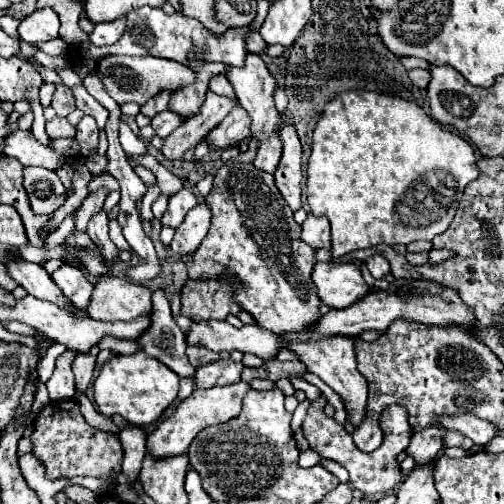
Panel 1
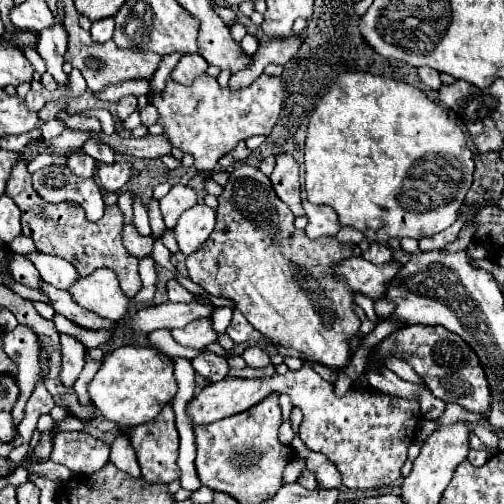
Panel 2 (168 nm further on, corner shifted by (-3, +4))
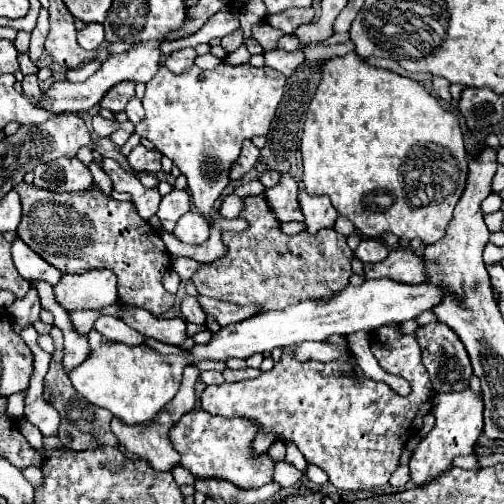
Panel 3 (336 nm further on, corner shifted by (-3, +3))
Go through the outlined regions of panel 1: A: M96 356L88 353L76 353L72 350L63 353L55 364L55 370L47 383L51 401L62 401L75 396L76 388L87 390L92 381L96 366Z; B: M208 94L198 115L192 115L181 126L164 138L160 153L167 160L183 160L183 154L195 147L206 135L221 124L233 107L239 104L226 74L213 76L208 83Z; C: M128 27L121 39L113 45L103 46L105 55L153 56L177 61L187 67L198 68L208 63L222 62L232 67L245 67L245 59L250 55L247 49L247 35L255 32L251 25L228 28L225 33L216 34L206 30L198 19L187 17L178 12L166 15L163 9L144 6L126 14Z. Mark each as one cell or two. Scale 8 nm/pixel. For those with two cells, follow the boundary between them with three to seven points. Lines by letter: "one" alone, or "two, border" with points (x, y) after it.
A: two, border (77, 353), (71, 364), (76, 387)
B: two, border (209, 90), (216, 94), (227, 96), (235, 104)
C: one

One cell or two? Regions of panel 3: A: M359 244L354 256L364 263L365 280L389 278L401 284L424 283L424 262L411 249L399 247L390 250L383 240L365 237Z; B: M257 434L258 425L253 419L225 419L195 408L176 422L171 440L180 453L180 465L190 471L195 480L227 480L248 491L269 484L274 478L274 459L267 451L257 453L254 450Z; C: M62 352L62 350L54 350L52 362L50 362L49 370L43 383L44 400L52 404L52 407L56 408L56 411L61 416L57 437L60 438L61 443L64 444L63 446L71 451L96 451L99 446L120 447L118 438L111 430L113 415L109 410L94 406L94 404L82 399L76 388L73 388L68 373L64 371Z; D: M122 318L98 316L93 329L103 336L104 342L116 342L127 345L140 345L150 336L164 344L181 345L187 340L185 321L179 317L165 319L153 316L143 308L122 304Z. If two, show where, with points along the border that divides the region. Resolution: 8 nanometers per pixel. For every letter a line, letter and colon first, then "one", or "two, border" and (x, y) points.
A: two, border (390, 250), (387, 256), (380, 261), (364, 264)
B: one
C: one
D: two, border (120, 319), (133, 328), (145, 336)

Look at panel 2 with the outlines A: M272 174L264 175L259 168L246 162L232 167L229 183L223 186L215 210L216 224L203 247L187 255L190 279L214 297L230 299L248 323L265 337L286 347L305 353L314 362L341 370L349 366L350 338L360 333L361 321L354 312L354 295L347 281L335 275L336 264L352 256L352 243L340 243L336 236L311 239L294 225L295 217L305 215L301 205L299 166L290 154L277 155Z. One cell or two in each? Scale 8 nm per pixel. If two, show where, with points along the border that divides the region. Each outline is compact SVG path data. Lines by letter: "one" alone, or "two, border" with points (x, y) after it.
A: two, border (269, 176), (273, 192), (295, 216)

